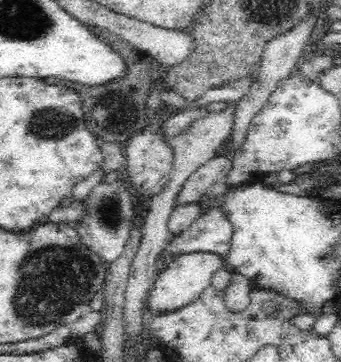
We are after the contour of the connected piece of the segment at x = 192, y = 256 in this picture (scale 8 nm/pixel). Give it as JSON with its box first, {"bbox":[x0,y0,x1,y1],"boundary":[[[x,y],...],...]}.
{"bbox":[144,252,224,317],"boundary":[[[194,252],[174,257],[173,262],[162,269],[154,278],[152,288],[148,290],[144,305],[146,310],[154,317],[164,317],[168,313],[175,313],[192,304],[204,288],[210,285],[212,274],[223,266],[224,259],[209,252]]]}

